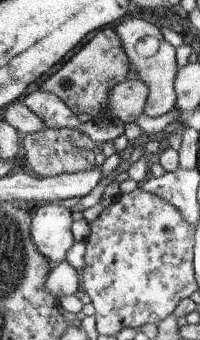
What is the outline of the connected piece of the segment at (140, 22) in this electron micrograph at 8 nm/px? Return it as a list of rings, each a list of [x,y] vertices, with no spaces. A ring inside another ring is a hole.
[[[125,19],[114,27],[130,67],[135,67],[137,78],[148,87],[148,94],[142,109],[147,117],[159,117],[175,107],[176,95],[174,92],[175,48],[173,48],[159,32],[158,24],[151,24],[143,19]]]

